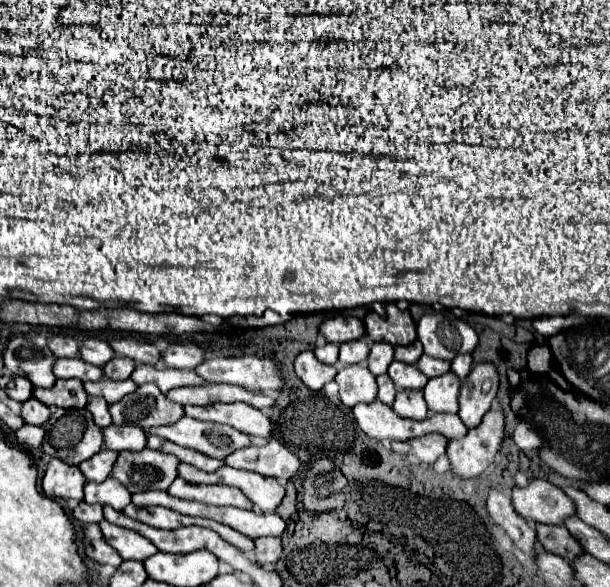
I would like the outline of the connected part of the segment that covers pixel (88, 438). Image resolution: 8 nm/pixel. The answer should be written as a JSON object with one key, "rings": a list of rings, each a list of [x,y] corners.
{"rings":[[[53,409],[51,417],[59,417],[59,441],[69,441],[69,447],[55,449],[45,441],[45,453],[69,465],[79,465],[101,451],[103,435],[87,409]]]}

